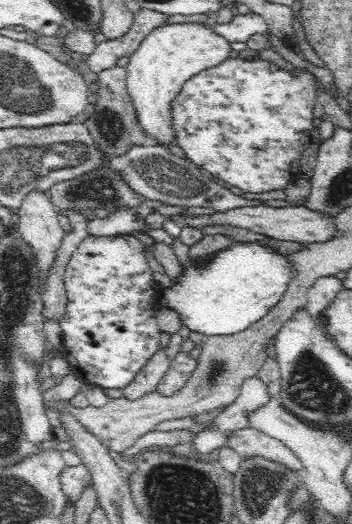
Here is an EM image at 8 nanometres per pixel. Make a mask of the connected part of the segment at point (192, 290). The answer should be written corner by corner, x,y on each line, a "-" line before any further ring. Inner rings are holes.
233,244
226,250
217,252
202,266
189,266
172,288
160,288
161,301
157,305
170,306
182,320
184,329
197,329
201,333
229,333
235,329
241,329
247,321
259,317
269,305
273,305
283,291
283,285
287,281
284,257
269,248
259,244

